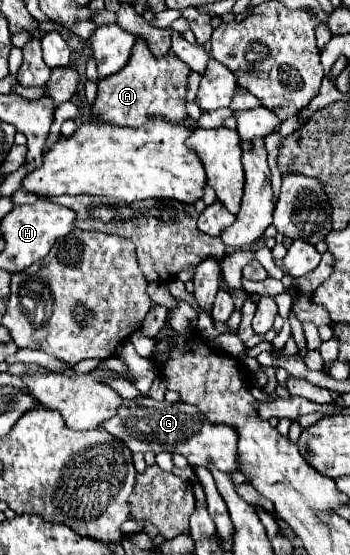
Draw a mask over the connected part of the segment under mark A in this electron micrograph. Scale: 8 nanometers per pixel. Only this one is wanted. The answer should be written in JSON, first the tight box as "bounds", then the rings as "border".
{"bounds":[93,39,189,127],"border":[[[137,39],[129,63],[115,75],[99,81],[99,93],[93,107],[93,115],[101,123],[119,127],[141,127],[147,117],[163,117],[169,123],[181,123],[185,119],[185,91],[187,91],[189,67],[175,55],[153,57],[143,39]]]}

